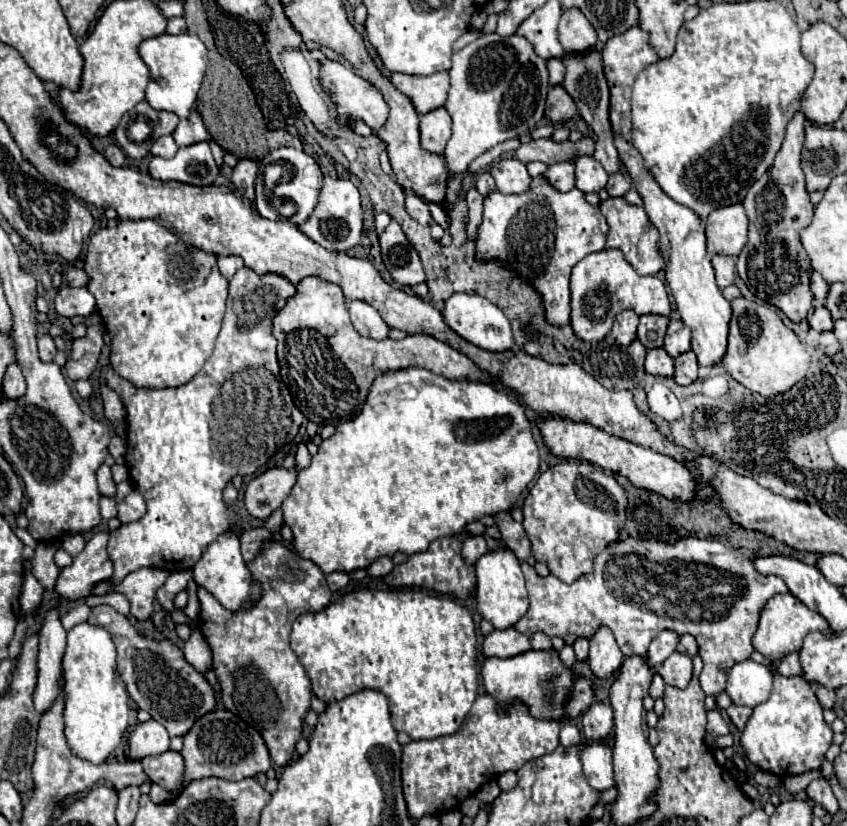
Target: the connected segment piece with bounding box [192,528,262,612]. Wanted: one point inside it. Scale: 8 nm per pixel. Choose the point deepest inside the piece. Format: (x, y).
(222, 571)

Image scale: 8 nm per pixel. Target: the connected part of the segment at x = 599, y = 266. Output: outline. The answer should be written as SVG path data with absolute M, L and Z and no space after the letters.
M602 250L588 254L572 268L570 276L570 326L584 342L600 342L610 332L616 314L630 308L640 314L670 316L670 300L664 282L658 276L640 276L620 250Z

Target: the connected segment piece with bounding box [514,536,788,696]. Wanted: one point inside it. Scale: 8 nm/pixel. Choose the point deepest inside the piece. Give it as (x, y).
(706, 588)

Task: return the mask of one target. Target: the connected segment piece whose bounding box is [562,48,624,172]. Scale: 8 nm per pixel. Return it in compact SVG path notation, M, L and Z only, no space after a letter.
M590 48L584 54L574 54L568 52L562 58L564 68L566 68L566 76L562 82L562 88L572 96L574 104L580 110L580 116L586 120L586 124L594 130L596 134L596 150L594 150L594 158L604 166L606 172L624 172L622 162L618 160L618 152L612 140L612 128L610 128L610 120L608 120L608 100L610 100L610 92L608 92L608 84L602 72L602 58L600 52L596 48Z

